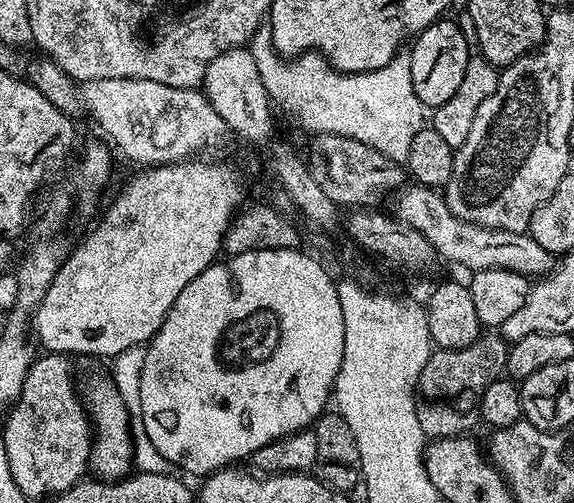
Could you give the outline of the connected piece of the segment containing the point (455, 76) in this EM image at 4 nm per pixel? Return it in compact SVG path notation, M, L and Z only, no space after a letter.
M440 18L430 24L424 32L420 32L410 45L411 70L413 72L413 90L417 90L417 98L424 109L440 108L461 86L461 78L465 78L465 66L473 55L473 48L459 29L454 19Z

